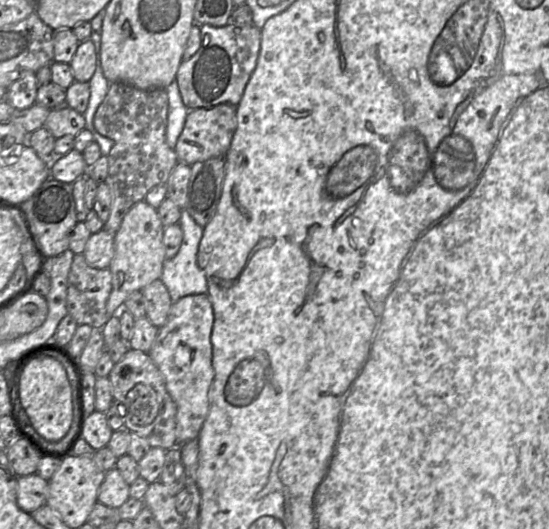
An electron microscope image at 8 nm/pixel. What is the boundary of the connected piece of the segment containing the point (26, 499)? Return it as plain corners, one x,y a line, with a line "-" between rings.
39,474
16,476
16,498
19,508
32,513
47,502
47,481

